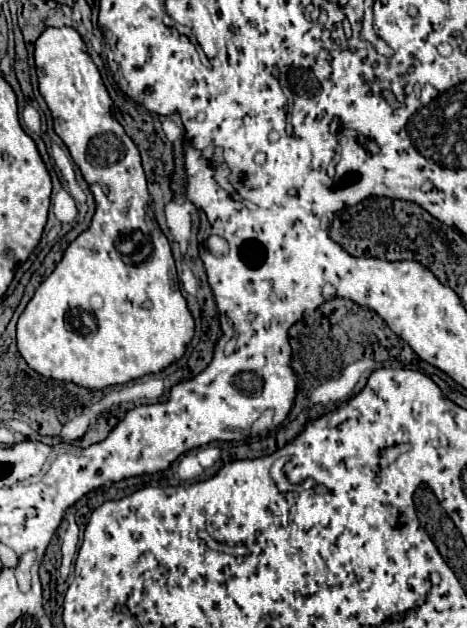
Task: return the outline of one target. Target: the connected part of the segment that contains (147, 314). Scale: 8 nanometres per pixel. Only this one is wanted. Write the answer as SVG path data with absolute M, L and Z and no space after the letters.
M48 27L36 41L36 51L34 51L34 61L36 61L36 73L38 73L38 87L40 87L40 93L44 97L44 101L48 103L50 111L54 113L54 131L58 133L58 137L66 143L74 163L80 167L84 179L88 181L92 193L94 193L94 199L96 199L96 215L92 219L92 225L90 229L86 229L78 239L74 239L62 261L56 265L56 269L40 283L40 287L36 289L32 301L28 303L28 307L24 309L24 313L20 315L18 319L18 351L20 355L24 357L24 361L40 375L44 377L50 377L50 379L58 379L58 381L72 381L80 387L86 387L86 389L104 389L104 387L110 387L110 385L124 385L132 379L138 379L138 377L144 377L144 375L150 375L150 373L160 373L162 369L166 369L168 365L172 365L174 361L178 361L192 337L194 337L194 329L196 329L196 321L188 309L188 303L178 287L178 275L176 275L176 265L174 265L174 257L172 257L172 249L170 249L170 243L166 239L166 235L160 231L160 227L148 227L146 219L152 217L152 199L150 199L150 193L148 193L148 187L146 187L146 175L144 175L144 169L142 169L142 159L140 159L140 151L138 147L134 145L134 141L124 133L122 125L112 117L112 99L106 91L106 85L100 77L100 71L92 59L92 55L86 51L86 43L82 39L82 35L74 29L74 27L60 27L60 29L54 29L54 27Z

